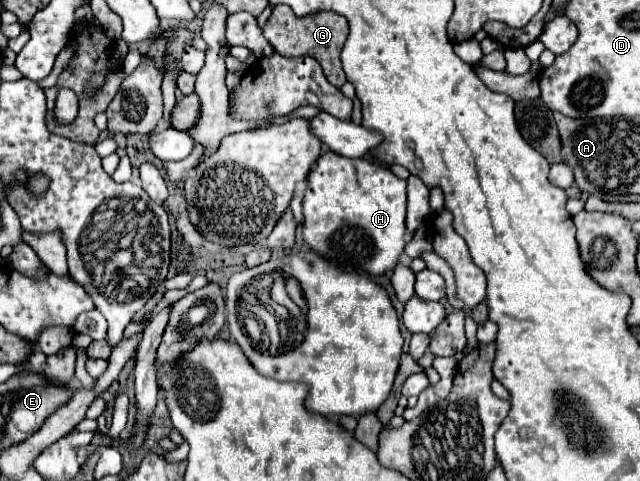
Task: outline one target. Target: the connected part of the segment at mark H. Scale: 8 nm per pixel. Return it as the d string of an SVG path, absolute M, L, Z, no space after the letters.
M331 151L323 153L315 167L309 173L309 185L303 197L303 241L317 251L329 263L341 267L349 273L359 273L367 277L383 275L389 269L395 269L403 249L405 249L405 209L407 209L407 183L395 177L385 165L365 161L365 159L347 159Z

